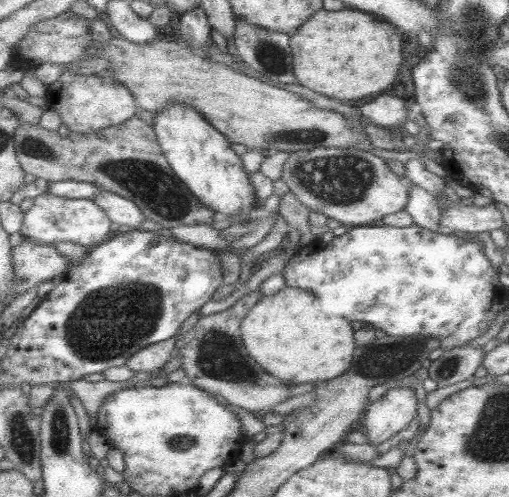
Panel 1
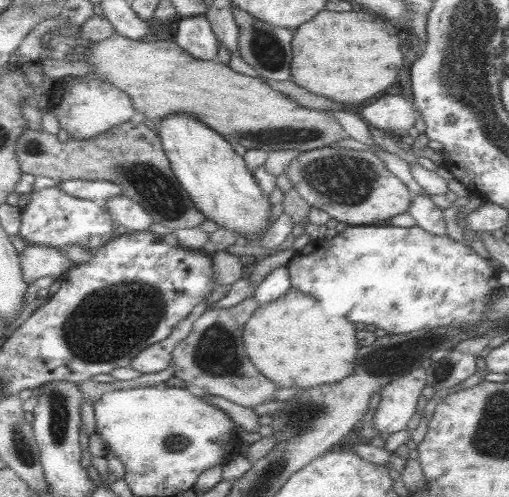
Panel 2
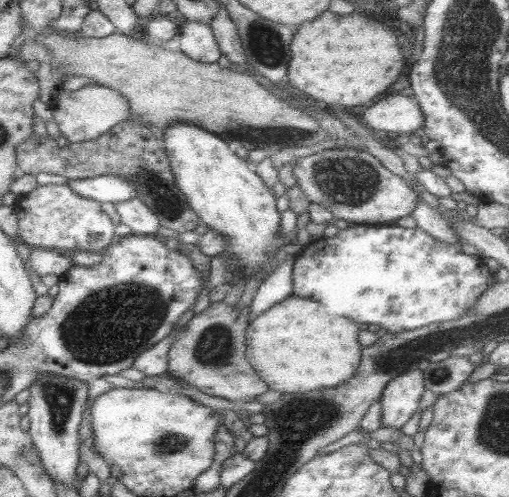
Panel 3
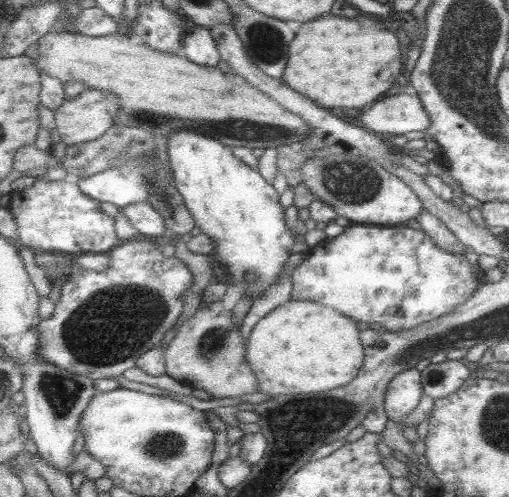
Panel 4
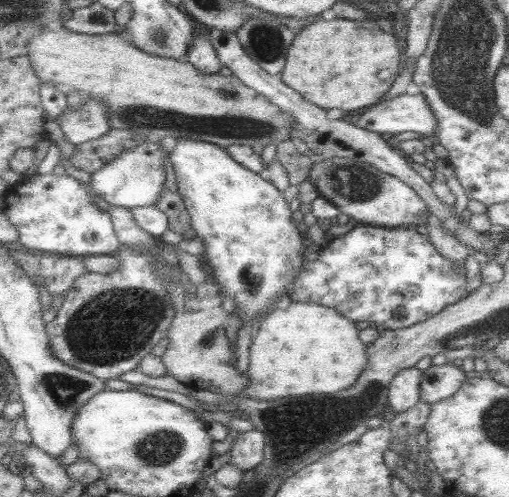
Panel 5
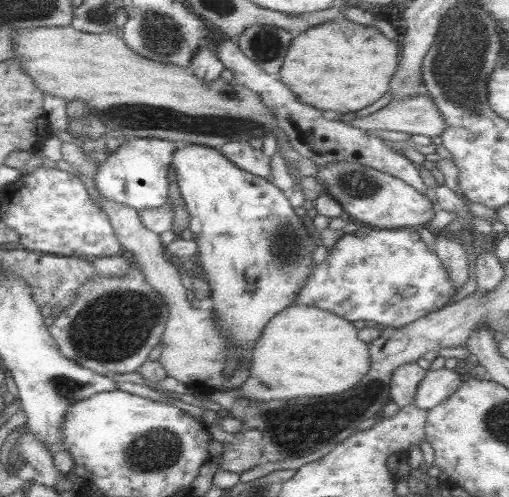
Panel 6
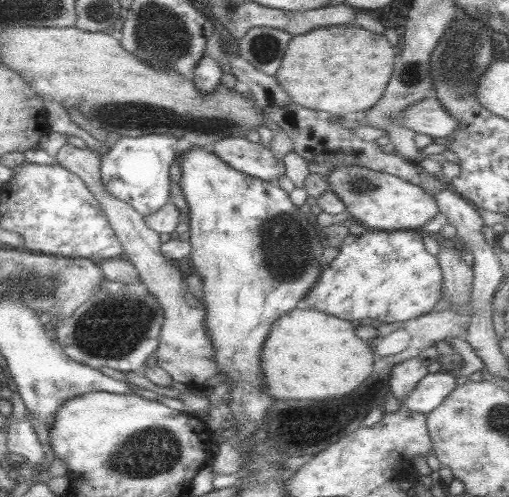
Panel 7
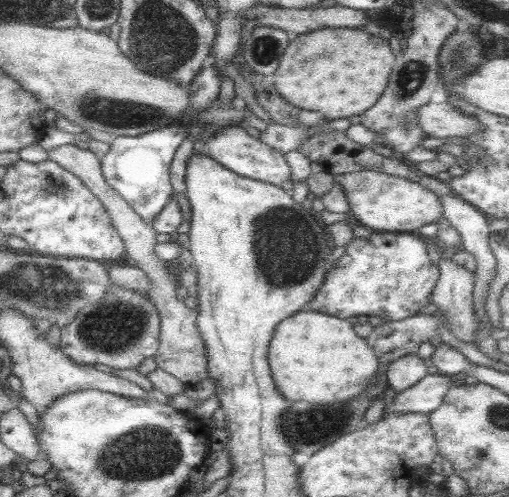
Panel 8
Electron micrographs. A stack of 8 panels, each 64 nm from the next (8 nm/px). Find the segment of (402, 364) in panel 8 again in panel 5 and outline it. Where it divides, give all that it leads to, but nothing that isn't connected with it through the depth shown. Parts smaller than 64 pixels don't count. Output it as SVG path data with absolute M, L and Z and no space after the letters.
M414 366L399 370L393 375L386 395L386 407L391 409L393 414L405 413L405 410L420 402L418 393L421 375L422 371Z

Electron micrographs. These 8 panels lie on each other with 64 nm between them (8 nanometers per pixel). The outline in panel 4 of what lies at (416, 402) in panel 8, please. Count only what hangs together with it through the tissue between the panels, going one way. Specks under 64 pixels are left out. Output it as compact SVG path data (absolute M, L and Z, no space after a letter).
M446 359L436 364L429 363L420 371L422 393L429 396L432 401L437 398L444 398L444 396L456 392L463 381L470 377L469 373L470 370L467 369L461 359Z

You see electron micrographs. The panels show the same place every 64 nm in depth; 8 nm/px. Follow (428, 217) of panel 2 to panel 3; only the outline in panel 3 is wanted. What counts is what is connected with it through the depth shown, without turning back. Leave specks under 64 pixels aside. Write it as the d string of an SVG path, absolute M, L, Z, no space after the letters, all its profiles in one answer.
M416 200L415 209L411 211L410 216L415 220L416 227L419 230L425 231L437 242L462 245L450 226L447 225L448 222L443 218L443 214L439 213L437 209L427 206L421 200Z

